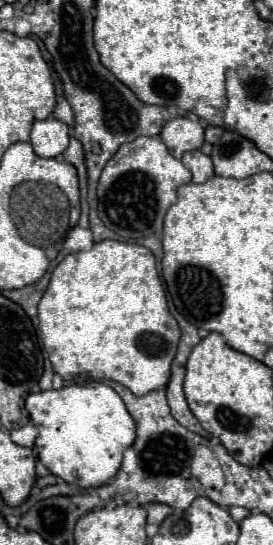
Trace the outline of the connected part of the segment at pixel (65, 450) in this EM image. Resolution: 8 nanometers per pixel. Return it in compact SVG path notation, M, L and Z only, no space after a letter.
M102 382L70 384L60 390L44 390L38 394L28 394L26 412L38 428L35 442L37 458L58 478L68 484L78 484L80 488L96 488L110 482L122 464L122 454L132 446L136 438L136 424L128 414L122 398Z

